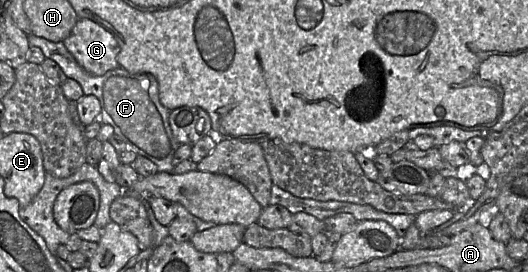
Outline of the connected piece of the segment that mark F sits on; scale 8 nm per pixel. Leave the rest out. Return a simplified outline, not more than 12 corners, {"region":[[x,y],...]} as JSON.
{"region":[[28,35],[127,149],[172,173],[180,146],[153,75],[94,76],[63,42]]}

